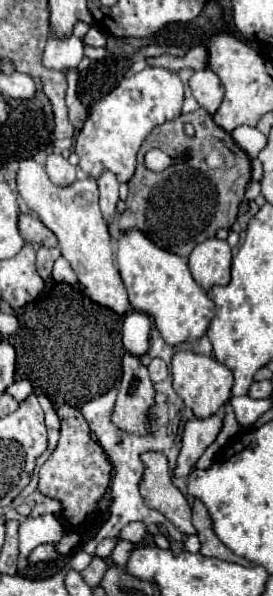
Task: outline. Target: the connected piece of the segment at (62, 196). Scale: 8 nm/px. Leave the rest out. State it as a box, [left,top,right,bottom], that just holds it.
[17,158,129,314]

